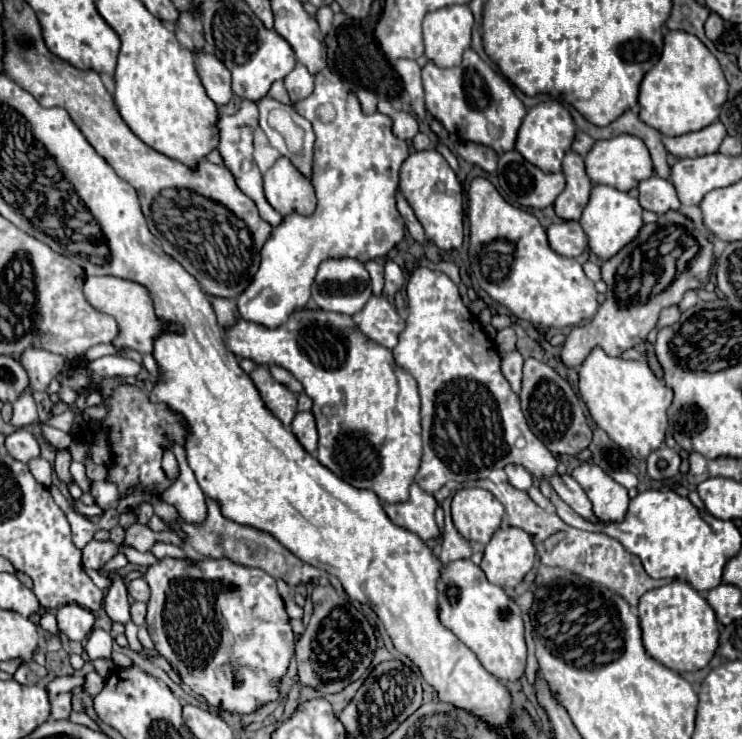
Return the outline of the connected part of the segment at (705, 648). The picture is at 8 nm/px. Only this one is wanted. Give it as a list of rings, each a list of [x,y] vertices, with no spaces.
[[[672,581],[640,597],[642,641],[650,657],[676,673],[704,669],[718,647],[718,621],[708,601],[684,581]]]

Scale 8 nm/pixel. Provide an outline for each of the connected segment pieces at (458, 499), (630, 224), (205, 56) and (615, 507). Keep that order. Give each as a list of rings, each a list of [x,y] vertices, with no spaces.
[[[468,487],[452,497],[452,521],[466,541],[486,545],[498,531],[502,515],[502,503],[486,489]]]
[[[594,185],[590,201],[580,217],[580,225],[588,237],[588,247],[594,255],[598,255],[602,261],[608,261],[622,249],[622,245],[628,245],[634,237],[638,237],[638,229],[642,229],[642,205],[638,205],[636,197],[630,197],[624,191],[618,191],[608,185]]]
[[[196,49],[194,59],[196,59],[196,71],[202,79],[202,85],[208,97],[216,105],[226,105],[232,97],[230,71],[222,65],[222,61],[218,61],[218,57],[214,57],[212,53],[206,53],[204,49]]]
[[[582,463],[572,471],[572,477],[586,491],[592,501],[594,515],[602,521],[622,521],[628,509],[628,491],[620,483],[616,483],[608,473],[604,473],[598,465]]]

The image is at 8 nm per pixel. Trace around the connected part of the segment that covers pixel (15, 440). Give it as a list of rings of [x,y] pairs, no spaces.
[[[18,429],[12,435],[8,435],[6,449],[8,449],[10,457],[14,457],[16,461],[22,461],[22,463],[28,463],[30,459],[40,455],[38,441],[26,429]]]

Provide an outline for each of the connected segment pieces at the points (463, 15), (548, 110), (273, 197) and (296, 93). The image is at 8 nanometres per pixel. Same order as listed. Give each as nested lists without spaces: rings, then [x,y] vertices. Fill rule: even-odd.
[[[450,5],[436,9],[424,19],[424,55],[438,67],[462,63],[462,53],[470,47],[472,11],[468,5]]]
[[[544,101],[526,113],[518,129],[516,151],[520,151],[526,161],[540,167],[544,173],[558,173],[562,171],[562,157],[566,151],[570,151],[574,135],[576,135],[576,125],[568,109],[558,101]]]
[[[280,157],[274,167],[266,171],[264,195],[268,203],[282,215],[298,213],[310,217],[310,213],[314,213],[314,187],[286,157]]]
[[[296,63],[296,67],[284,77],[284,83],[286,83],[286,91],[292,101],[306,99],[314,89],[314,77],[300,63]]]

